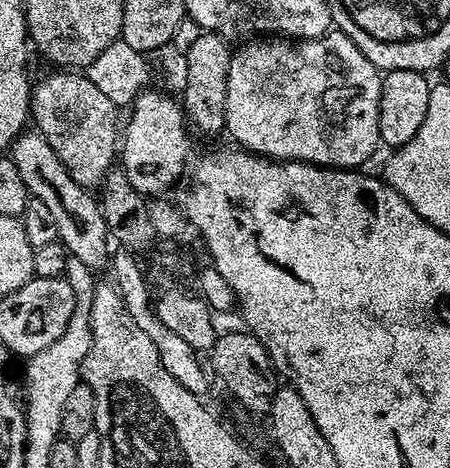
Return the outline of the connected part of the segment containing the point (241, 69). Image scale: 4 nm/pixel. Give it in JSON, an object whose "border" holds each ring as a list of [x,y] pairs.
{"border":[[[329,30],[324,36],[318,36],[312,40],[296,40],[287,38],[255,38],[250,42],[243,42],[240,48],[234,49],[231,61],[229,62],[229,78],[227,79],[227,93],[225,94],[225,132],[235,139],[234,143],[238,147],[245,148],[249,152],[256,152],[258,156],[266,156],[273,160],[296,160],[297,162],[305,162],[306,164],[320,164],[322,168],[346,168],[348,170],[359,170],[364,167],[363,163],[374,154],[378,148],[381,148],[379,139],[379,103],[381,102],[381,86],[383,85],[383,76],[380,69],[373,66],[373,62],[369,62],[369,58],[365,58],[365,54],[361,54],[361,50],[357,50],[357,46],[341,31]]]}

